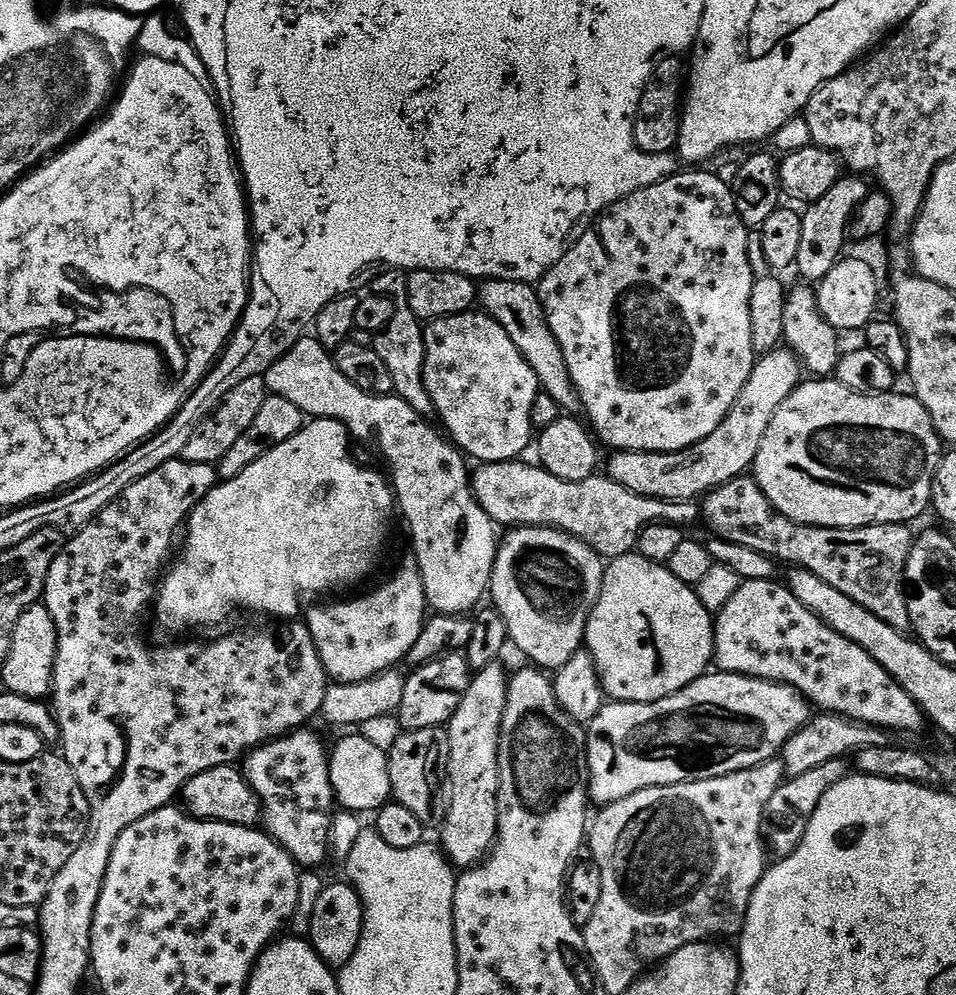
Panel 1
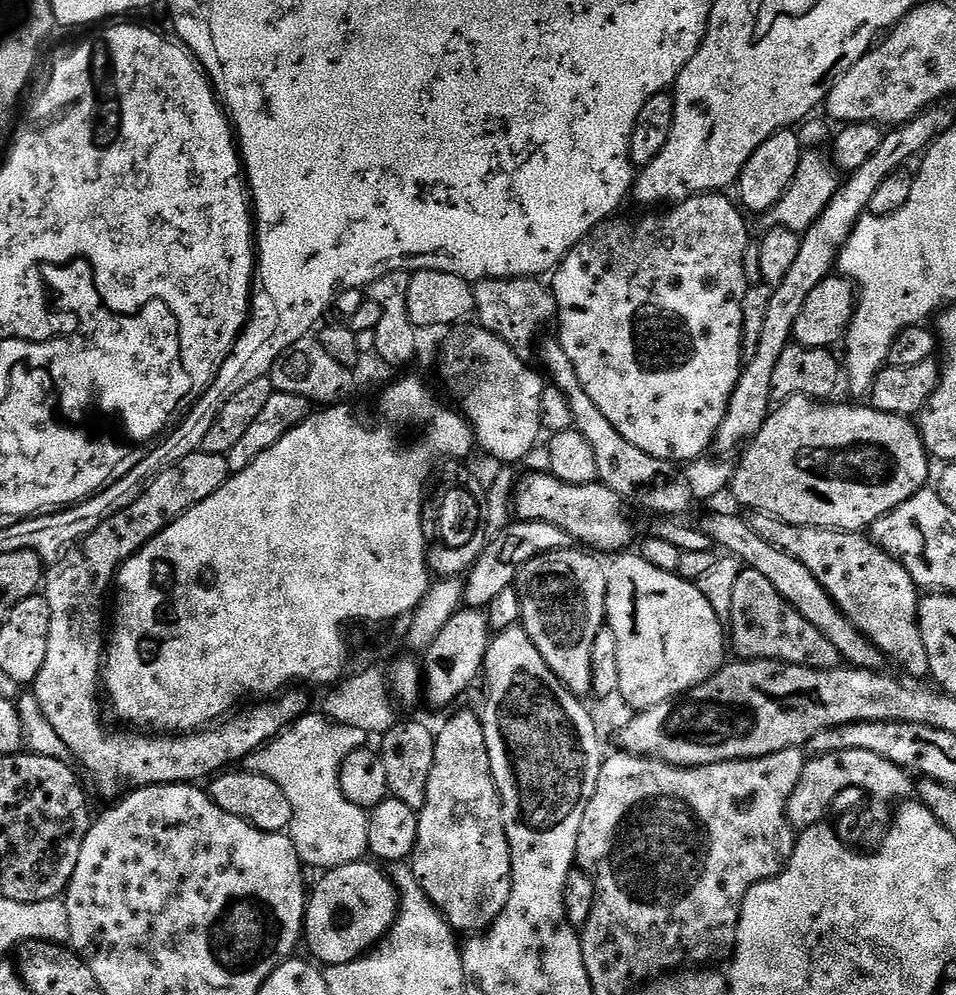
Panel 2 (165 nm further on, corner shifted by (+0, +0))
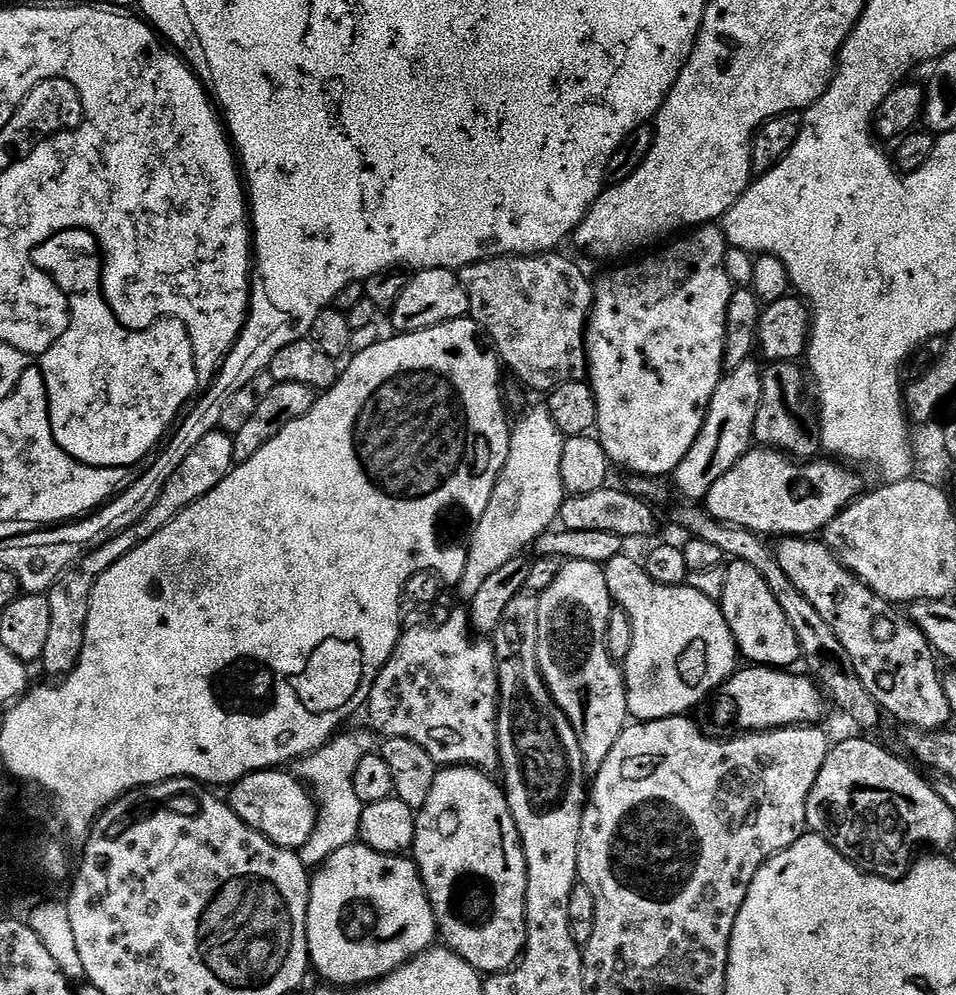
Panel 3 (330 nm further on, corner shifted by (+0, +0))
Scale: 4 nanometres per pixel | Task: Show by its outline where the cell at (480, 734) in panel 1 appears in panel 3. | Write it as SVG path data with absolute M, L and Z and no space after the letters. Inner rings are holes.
M444 766L437 771L434 786L430 786L430 794L426 797L426 806L416 812L416 837L412 843L411 859L415 860L420 871L422 882L426 886L426 894L430 898L430 906L436 915L436 926L441 937L446 939L447 947L457 952L460 957L478 973L495 974L509 972L515 968L524 954L524 944L528 940L528 923L526 922L526 890L528 889L528 863L524 857L524 848L520 844L520 835L516 829L514 818L510 814L508 797L503 787L491 780L487 771L471 766Z

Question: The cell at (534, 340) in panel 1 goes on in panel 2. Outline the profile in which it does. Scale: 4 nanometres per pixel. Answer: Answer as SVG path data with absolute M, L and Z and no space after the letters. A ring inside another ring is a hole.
M559 339L546 340L538 348L540 360L544 363L543 371L551 387L557 388L566 396L573 428L594 449L594 463L598 466L597 481L614 490L614 494L624 497L625 501L632 503L633 500L634 503L641 504L648 511L654 512L653 515L666 518L683 516L691 504L694 504L692 489L683 473L679 473L671 461L654 458L644 450L638 450L638 446L626 442L626 438L622 438L622 434L618 434L618 430L614 430L614 425L606 419L606 414L598 410L598 405L590 398L590 394L582 390L582 382L578 382L578 370L574 370L574 362L570 362L570 357L562 350Z

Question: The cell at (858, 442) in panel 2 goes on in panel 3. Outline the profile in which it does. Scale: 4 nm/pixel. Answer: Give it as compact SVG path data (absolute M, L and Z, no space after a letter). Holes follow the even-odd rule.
M756 446L733 468L726 470L726 474L722 474L722 478L718 478L714 486L710 486L706 497L706 511L724 525L744 528L765 537L776 538L781 534L811 537L827 528L828 523L840 515L840 511L861 495L862 487L860 488L860 480L855 474L857 475L851 467L832 458L813 458L807 462L797 462L793 457L785 456L774 448Z

